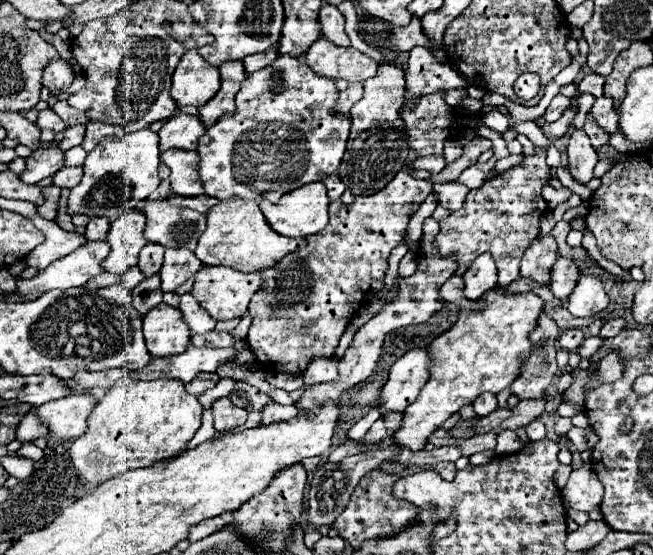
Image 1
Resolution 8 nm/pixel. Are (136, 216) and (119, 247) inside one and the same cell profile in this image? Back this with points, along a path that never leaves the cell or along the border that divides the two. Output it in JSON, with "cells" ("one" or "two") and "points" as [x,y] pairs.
{"cells":"one","points":[[129,221],[116,241]]}

